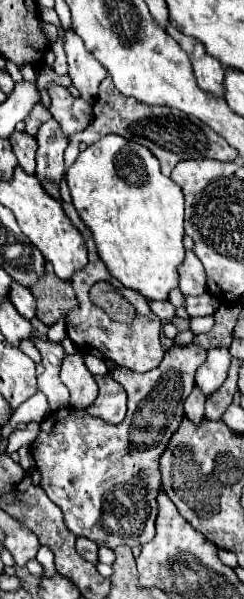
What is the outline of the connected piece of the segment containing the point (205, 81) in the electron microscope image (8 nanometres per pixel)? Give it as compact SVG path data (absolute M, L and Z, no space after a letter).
M167 23L167 33L171 33L179 41L187 57L191 59L197 85L221 97L223 95L223 65L215 57L209 57L209 53L205 53L205 45L201 45L201 41L193 41L193 37L185 37L181 31L173 29L173 23Z

